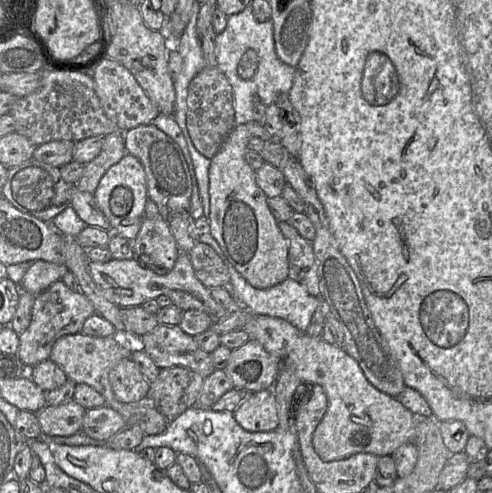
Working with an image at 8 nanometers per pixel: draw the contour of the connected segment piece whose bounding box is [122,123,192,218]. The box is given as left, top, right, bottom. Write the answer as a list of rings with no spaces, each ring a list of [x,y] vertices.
[[[139,125],[122,132],[126,152],[142,163],[147,180],[148,198],[153,200],[162,217],[189,212],[192,183],[188,164],[179,145],[155,125]]]

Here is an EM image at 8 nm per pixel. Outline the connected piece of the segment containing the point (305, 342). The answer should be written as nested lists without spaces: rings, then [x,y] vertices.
[[[257,315],[247,322],[242,330],[249,335],[250,340],[258,341],[268,353],[280,360],[280,369],[283,366],[293,369],[301,382],[320,385],[324,389],[328,407],[312,437],[313,448],[322,461],[332,462],[358,453],[388,456],[401,445],[413,442],[416,416],[395,397],[385,394],[369,383],[358,363],[343,349],[328,344],[322,338],[310,337],[289,322],[268,315]]]

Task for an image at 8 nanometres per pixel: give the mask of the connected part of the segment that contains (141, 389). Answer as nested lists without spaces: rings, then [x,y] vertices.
[[[130,358],[122,359],[109,374],[112,390],[121,402],[137,402],[147,397],[150,382]]]

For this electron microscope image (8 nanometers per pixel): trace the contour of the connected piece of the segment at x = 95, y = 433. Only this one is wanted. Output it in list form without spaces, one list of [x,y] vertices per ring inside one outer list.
[[[104,405],[86,411],[81,431],[93,439],[106,441],[125,425],[125,420],[118,412]]]

